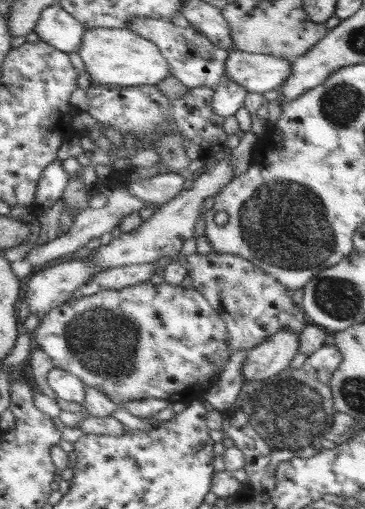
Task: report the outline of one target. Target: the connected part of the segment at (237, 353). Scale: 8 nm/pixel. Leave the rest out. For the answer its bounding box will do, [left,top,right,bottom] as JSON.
[203,350,249,412]

